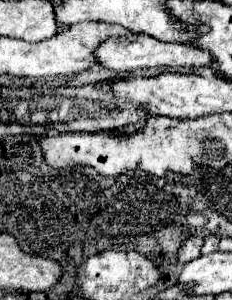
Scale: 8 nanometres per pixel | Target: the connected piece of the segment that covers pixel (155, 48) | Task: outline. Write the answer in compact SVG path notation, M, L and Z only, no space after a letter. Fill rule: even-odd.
M130 34L126 38L110 38L110 42L104 42L98 50L98 62L110 70L124 72L124 70L136 70L136 68L180 68L180 66L208 66L212 60L212 54L208 50L190 46L190 44L170 44L160 42L146 34Z

